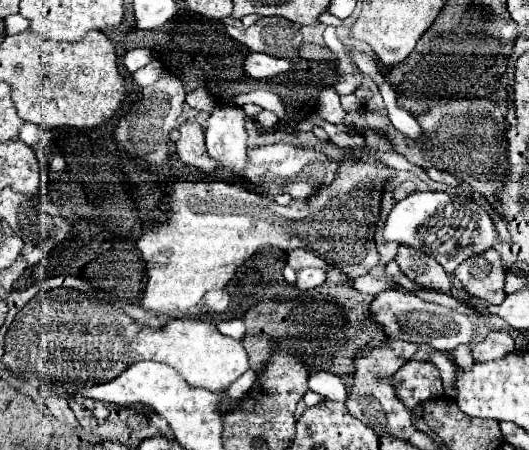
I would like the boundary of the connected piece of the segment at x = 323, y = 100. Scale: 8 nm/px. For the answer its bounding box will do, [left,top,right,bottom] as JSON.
[317,86,347,124]

